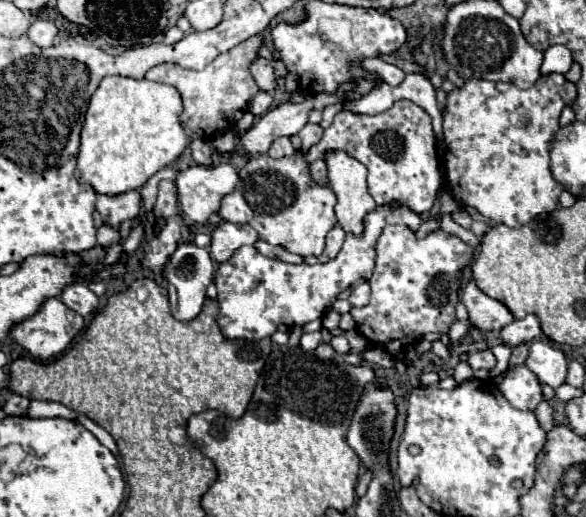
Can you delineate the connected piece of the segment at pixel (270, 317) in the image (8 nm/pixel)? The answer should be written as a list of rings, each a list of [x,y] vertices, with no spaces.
[[[380,205],[364,217],[364,233],[354,235],[346,233],[346,241],[336,259],[328,263],[316,265],[288,265],[276,259],[268,259],[256,251],[256,247],[240,247],[232,259],[220,263],[214,283],[218,287],[218,305],[220,315],[218,323],[222,333],[228,339],[262,339],[276,331],[282,325],[304,325],[318,317],[324,317],[336,295],[348,289],[358,279],[370,279],[374,271],[374,247],[382,233],[382,229],[390,223],[408,225],[414,231],[420,227],[422,219],[410,207],[396,205]]]

